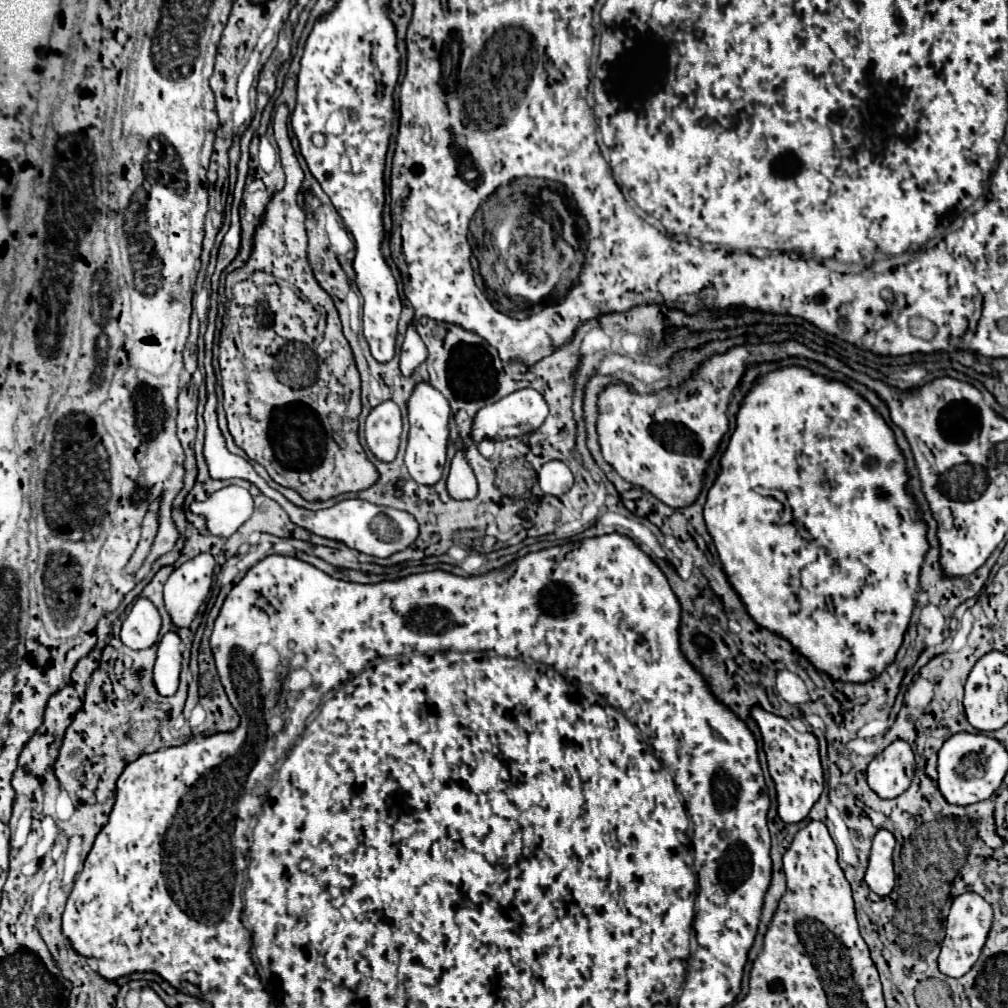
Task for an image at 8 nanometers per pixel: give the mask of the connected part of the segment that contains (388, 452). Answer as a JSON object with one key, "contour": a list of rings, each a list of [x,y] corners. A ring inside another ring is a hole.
{"contour":[[[386,400],[372,408],[366,418],[366,444],[378,460],[392,462],[396,458],[400,434],[402,414],[392,400]]]}

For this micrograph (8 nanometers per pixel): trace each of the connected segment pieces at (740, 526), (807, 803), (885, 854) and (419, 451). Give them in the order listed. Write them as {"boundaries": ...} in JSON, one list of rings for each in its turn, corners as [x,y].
{"boundaries":[[[[790,366],[780,368],[776,372],[766,374],[754,386],[754,390],[746,396],[746,402],[736,416],[738,428],[734,430],[728,450],[722,456],[722,474],[716,484],[708,492],[708,500],[704,506],[704,520],[708,532],[714,538],[718,548],[718,556],[722,568],[738,592],[742,604],[754,622],[762,628],[768,628],[786,640],[790,640],[798,652],[802,652],[818,670],[830,674],[834,680],[844,682],[868,682],[878,676],[896,656],[902,636],[908,628],[916,594],[918,594],[918,576],[922,566],[922,556],[926,554],[926,526],[922,524],[914,500],[906,494],[906,464],[904,456],[894,442],[894,434],[890,426],[882,420],[882,416],[852,388],[842,382],[828,382],[822,376],[806,374],[804,368]]],[[[760,706],[752,710],[752,718],[758,722],[762,740],[764,740],[764,752],[768,758],[770,776],[776,784],[778,792],[778,816],[786,824],[802,822],[810,808],[819,800],[824,788],[824,776],[820,766],[819,744],[814,734],[810,732],[798,732],[792,728],[792,724],[776,714],[764,712]]],[[[878,830],[872,842],[872,852],[866,868],[866,884],[878,896],[888,896],[894,888],[892,850],[894,850],[894,836],[888,830]]],[[[418,384],[408,400],[408,446],[406,446],[406,468],[412,480],[424,486],[434,486],[444,472],[446,464],[446,446],[449,438],[449,422],[451,413],[448,412],[448,400],[440,398],[440,392],[430,384]]]]}

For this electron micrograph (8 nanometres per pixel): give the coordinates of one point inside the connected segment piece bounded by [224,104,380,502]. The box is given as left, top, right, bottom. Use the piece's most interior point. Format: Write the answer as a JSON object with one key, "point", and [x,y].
{"point":[308,441]}

